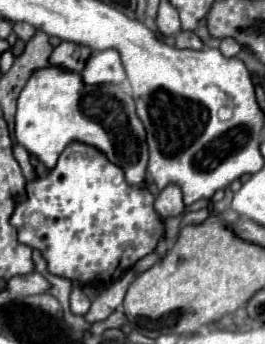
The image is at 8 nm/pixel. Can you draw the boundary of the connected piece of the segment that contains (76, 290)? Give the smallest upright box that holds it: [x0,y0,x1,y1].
[70,282,90,316]

